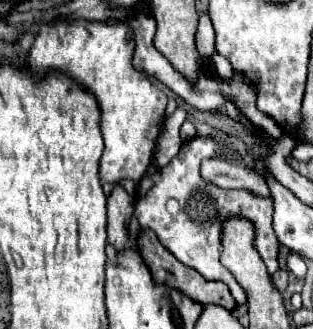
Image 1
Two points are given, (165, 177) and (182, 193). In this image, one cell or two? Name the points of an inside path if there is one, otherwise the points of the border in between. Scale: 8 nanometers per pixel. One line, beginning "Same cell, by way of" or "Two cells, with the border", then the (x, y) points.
Same cell, by way of (175, 183)

